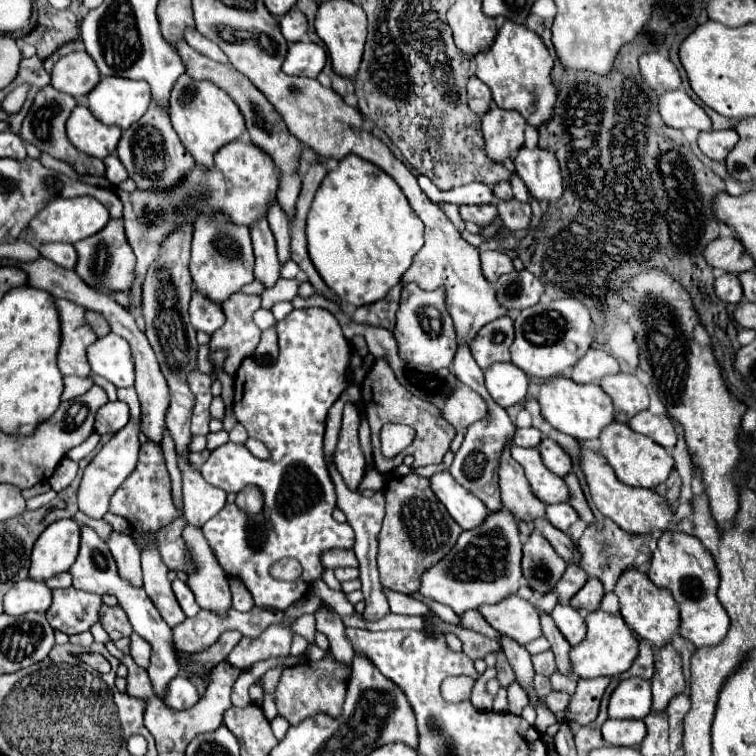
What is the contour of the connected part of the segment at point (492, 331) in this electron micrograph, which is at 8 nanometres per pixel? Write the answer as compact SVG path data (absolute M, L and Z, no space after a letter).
M499 317L479 329L475 341L471 341L473 359L481 369L491 363L509 361L509 347L513 343L513 319Z

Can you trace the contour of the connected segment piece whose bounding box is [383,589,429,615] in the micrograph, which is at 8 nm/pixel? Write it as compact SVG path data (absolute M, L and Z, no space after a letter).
M383 589L383 593L385 593L393 613L405 613L405 615L427 615L429 613L429 607L423 607L425 605L423 601L417 601L409 595L389 591L389 589Z

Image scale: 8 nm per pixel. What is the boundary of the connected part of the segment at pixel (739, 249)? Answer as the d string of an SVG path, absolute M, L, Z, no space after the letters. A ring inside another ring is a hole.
M735 235L711 241L703 255L711 267L721 269L725 273L745 273L755 269L753 257L747 255L743 243Z

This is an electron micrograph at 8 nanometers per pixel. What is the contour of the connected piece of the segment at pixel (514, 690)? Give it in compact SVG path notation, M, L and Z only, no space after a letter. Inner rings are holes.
M511 683L511 687L507 687L507 693L509 693L509 713L515 713L519 715L521 709L529 703L525 691L519 687L519 683Z

